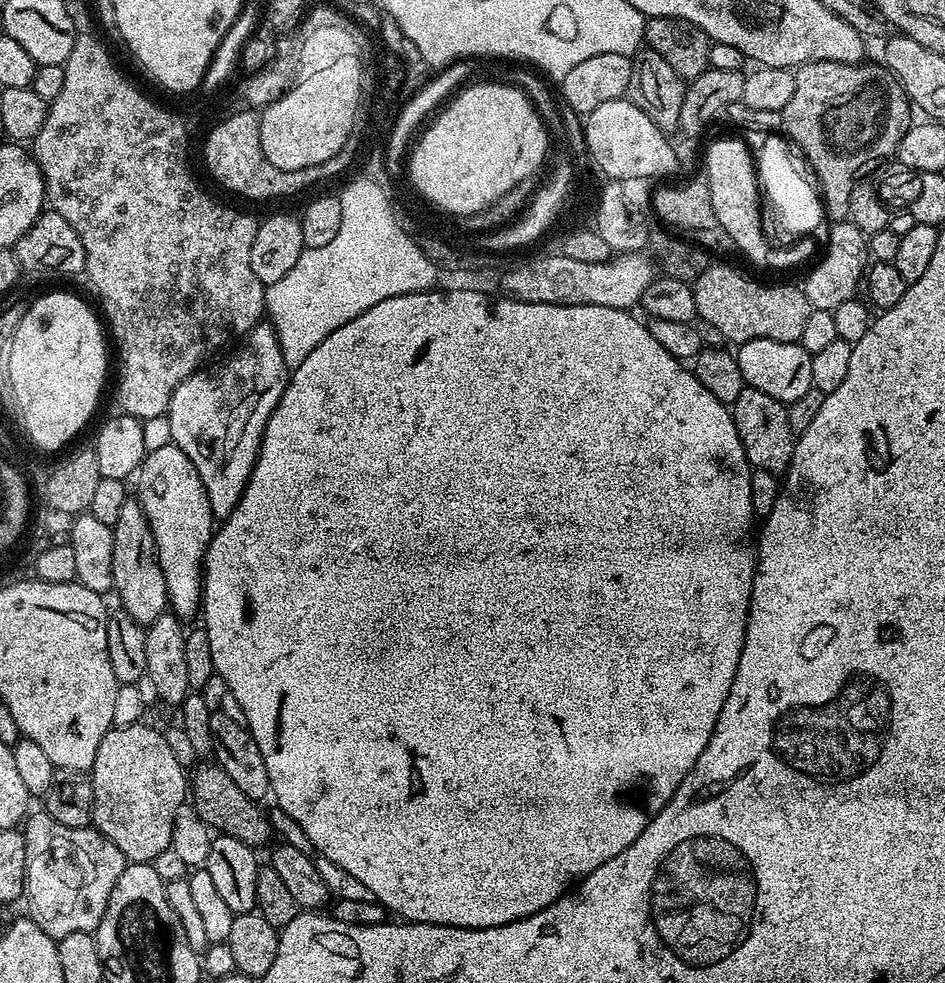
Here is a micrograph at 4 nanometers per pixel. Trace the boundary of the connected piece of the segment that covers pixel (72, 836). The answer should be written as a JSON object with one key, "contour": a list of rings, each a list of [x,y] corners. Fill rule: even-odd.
{"contour":[[[33,811],[22,824],[26,842],[23,895],[26,900],[28,896],[27,919],[57,942],[66,934],[95,933],[102,914],[106,914],[114,882],[118,882],[126,866],[122,850],[95,827],[62,826],[47,811],[39,811]]]}

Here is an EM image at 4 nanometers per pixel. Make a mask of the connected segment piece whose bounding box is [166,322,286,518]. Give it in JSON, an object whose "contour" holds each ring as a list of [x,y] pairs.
{"contour":[[[261,322],[257,324],[256,327],[248,333],[246,343],[249,344],[249,348],[242,349],[241,352],[225,366],[225,368],[218,369],[216,376],[211,376],[207,370],[201,370],[197,372],[195,376],[191,376],[184,380],[182,382],[182,386],[178,386],[178,390],[176,390],[172,395],[172,401],[170,402],[170,406],[166,413],[168,428],[172,431],[172,436],[170,436],[171,443],[182,449],[186,454],[186,458],[190,458],[190,462],[194,466],[194,470],[198,470],[198,478],[202,478],[202,486],[206,490],[206,498],[212,507],[212,515],[216,518],[229,516],[236,508],[236,504],[240,500],[240,495],[244,493],[244,487],[248,485],[248,479],[252,473],[252,468],[256,464],[256,456],[260,453],[260,440],[264,436],[264,427],[270,418],[270,414],[278,406],[278,402],[284,393],[284,385],[286,383],[286,365],[282,358],[282,354],[280,353],[276,332],[273,330],[271,323]]]}

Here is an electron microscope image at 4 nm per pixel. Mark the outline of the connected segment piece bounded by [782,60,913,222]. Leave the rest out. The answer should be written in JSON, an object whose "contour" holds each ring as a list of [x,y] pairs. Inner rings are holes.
{"contour":[[[810,60],[800,65],[795,69],[794,95],[790,97],[790,102],[786,102],[782,113],[783,135],[808,155],[807,167],[819,187],[825,217],[832,222],[847,221],[850,194],[861,183],[863,176],[860,175],[867,168],[874,167],[883,156],[891,152],[893,155],[894,150],[899,149],[900,139],[908,132],[913,119],[908,94],[899,83],[879,84],[872,77],[871,70],[864,67],[860,64],[843,64],[837,60]]]}

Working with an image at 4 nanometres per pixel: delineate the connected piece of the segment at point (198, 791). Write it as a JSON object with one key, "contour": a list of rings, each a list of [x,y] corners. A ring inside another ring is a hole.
{"contour":[[[208,762],[197,763],[190,776],[190,800],[202,822],[206,822],[213,833],[233,836],[238,838],[238,842],[246,842],[246,846],[253,850],[260,850],[260,847],[274,836],[267,815],[262,814],[262,810],[260,814],[261,805],[242,794],[242,790],[234,786],[230,774],[226,774],[226,770],[222,770],[219,764],[204,763]]]}

